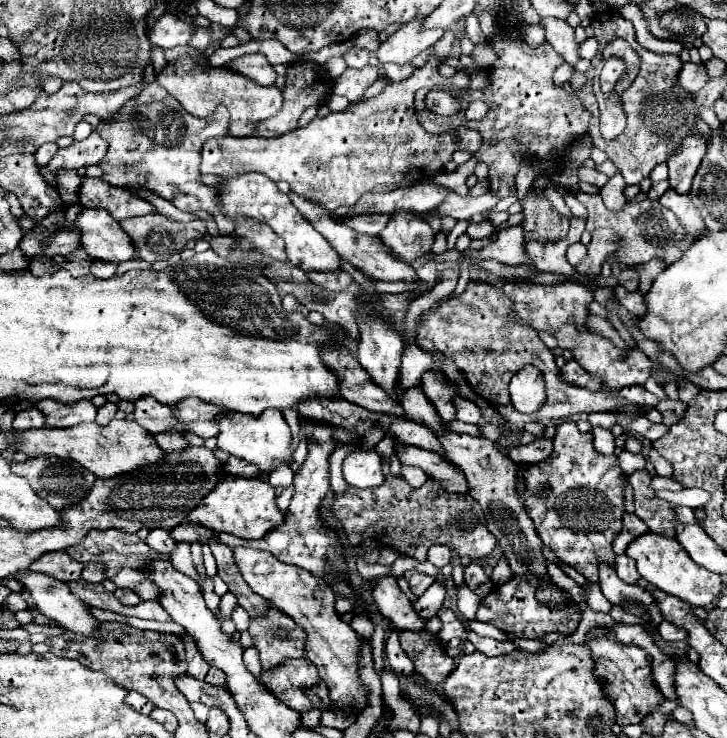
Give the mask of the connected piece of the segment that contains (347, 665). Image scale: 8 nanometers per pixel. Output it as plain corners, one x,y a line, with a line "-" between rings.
235,548
233,558
249,588
255,594
267,598
277,610
291,616
297,626
305,630
307,658
317,666
321,680
327,684
331,702
355,714
361,712
367,706
369,696
369,688
359,678
361,640
357,632
335,612
335,592
331,590
331,586
307,574
305,570
299,570
297,566
287,566
279,562
273,554
267,554
265,550

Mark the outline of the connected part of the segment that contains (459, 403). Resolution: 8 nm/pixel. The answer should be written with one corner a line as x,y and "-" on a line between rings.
453,398
453,402
457,408
457,420
477,424
477,420
481,418
481,408
475,402
465,400
465,398

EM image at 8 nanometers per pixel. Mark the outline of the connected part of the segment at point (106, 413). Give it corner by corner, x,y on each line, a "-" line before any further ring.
107,402
105,406
101,406
99,408
99,414
97,414
97,424
101,424
101,426
107,426
113,418
115,418
115,412
117,412
119,408
117,408
117,404
111,404
111,402

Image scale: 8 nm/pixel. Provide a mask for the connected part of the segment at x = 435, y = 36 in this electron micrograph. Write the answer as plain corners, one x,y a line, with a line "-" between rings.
421,20
403,24
395,34
391,34
377,48
377,58
381,64
395,62
407,64
419,52
433,46
443,36
443,30
421,30

